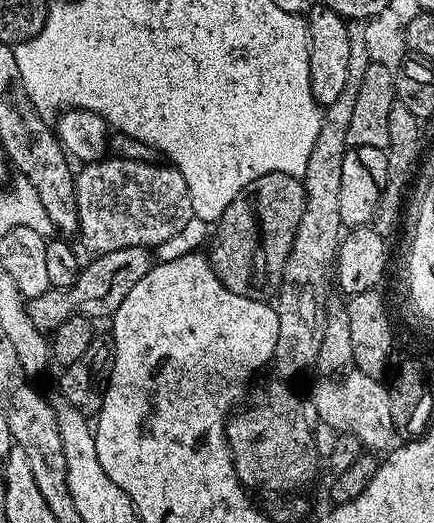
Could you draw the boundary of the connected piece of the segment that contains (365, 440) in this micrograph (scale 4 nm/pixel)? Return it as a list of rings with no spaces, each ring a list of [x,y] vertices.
[[[352,368],[335,377],[321,377],[312,390],[312,406],[315,417],[330,425],[341,435],[357,438],[368,452],[387,451],[393,445],[393,422],[390,418],[389,387],[381,379],[371,378],[361,370]]]

